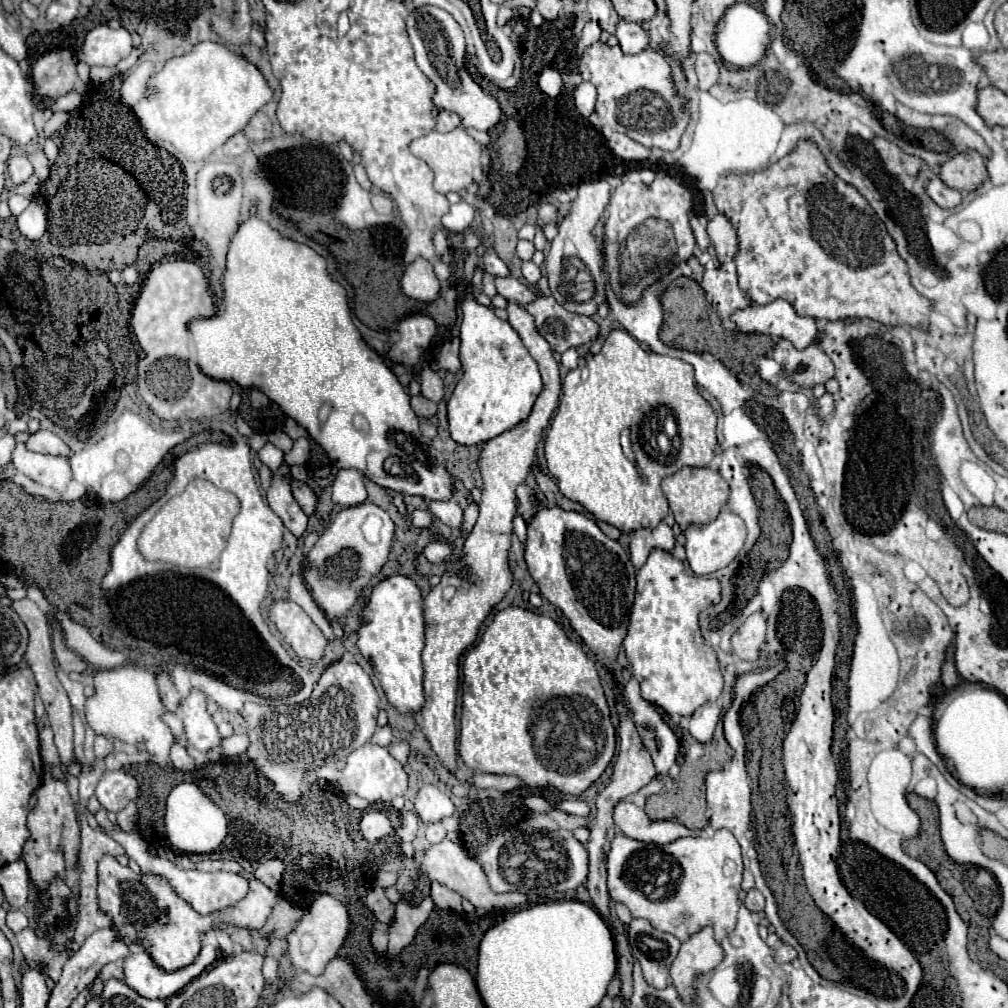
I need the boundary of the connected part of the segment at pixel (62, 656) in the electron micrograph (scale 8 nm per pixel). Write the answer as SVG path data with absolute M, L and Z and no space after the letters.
M52 618L52 630L54 630L54 638L56 638L54 644L56 644L56 658L58 658L60 668L68 670L68 672L84 672L88 668L88 664L82 658L78 658L72 650L66 648L66 644L62 640L62 632L60 632L54 618Z

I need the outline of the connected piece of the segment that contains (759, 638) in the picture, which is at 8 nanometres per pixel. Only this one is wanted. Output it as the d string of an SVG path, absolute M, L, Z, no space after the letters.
M752 614L732 636L732 652L740 660L758 660L760 646L766 642L766 618Z

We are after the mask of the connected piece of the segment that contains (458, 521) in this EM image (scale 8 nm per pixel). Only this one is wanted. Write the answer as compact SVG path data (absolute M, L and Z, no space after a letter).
M430 502L430 512L440 518L448 528L460 532L462 530L462 516L464 516L464 510L454 502Z

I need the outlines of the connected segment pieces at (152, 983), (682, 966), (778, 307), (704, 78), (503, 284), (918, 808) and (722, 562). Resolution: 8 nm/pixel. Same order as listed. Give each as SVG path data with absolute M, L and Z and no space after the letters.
M204 946L194 964L178 972L164 972L158 970L154 962L150 962L150 956L146 956L146 952L138 950L136 954L126 958L124 982L144 998L166 1000L178 994L194 978L198 978L214 960L216 960L216 950L212 946Z
M704 926L688 942L682 942L676 960L670 966L672 986L678 990L682 1002L692 1004L696 1000L694 980L700 974L714 970L724 960L720 942L714 940L712 926Z
M774 300L766 306L748 304L746 308L736 310L730 320L740 332L762 332L786 338L800 350L816 342L814 334L818 334L814 318L798 316L786 300Z
M698 54L696 62L694 62L694 70L696 70L696 76L698 76L698 88L700 90L708 90L710 86L716 84L718 66L712 60L710 54Z
M496 278L496 290L508 302L518 302L522 306L536 298L534 292L526 284L522 284L520 280L516 280L516 278Z
M906 794L908 804L914 808L914 812L920 816L922 828L920 834L912 840L908 840L904 844L904 852L912 858L920 858L938 878L940 886L952 896L956 912L960 914L960 918L968 924L968 940L974 944L974 948L978 948L978 938L986 938L988 930L990 930L990 920L994 920L998 908L1000 908L1000 888L996 888L994 880L984 880L984 876L992 878L992 874L988 874L986 870L980 870L978 866L972 864L954 864L948 854L944 852L942 840L940 840L940 830L938 830L938 808L932 800L920 798L916 794Z
M722 510L716 520L712 520L710 524L706 524L702 528L690 524L684 530L684 538L686 538L686 544L684 544L684 548L686 548L686 560L688 560L690 570L696 576L708 576L708 574L720 570L720 568L726 568L738 556L738 552L744 546L746 526L742 522L742 518L736 516L734 512Z

